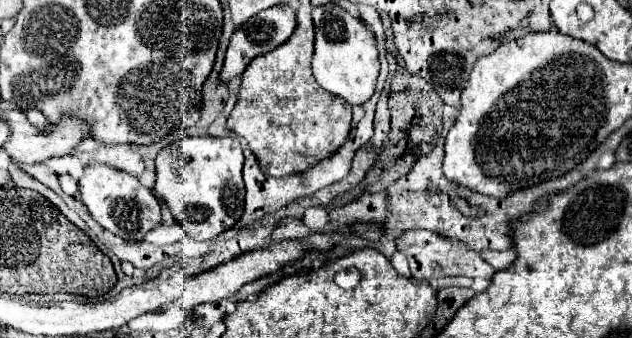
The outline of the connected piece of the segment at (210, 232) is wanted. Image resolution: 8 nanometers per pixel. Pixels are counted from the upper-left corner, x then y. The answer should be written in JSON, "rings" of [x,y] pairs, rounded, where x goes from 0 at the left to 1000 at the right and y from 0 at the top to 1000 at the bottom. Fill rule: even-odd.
{"rings":[[[291,405],[247,459],[247,571],[291,666],[297,701],[329,713],[364,678],[386,624],[386,459],[370,405]]]}

